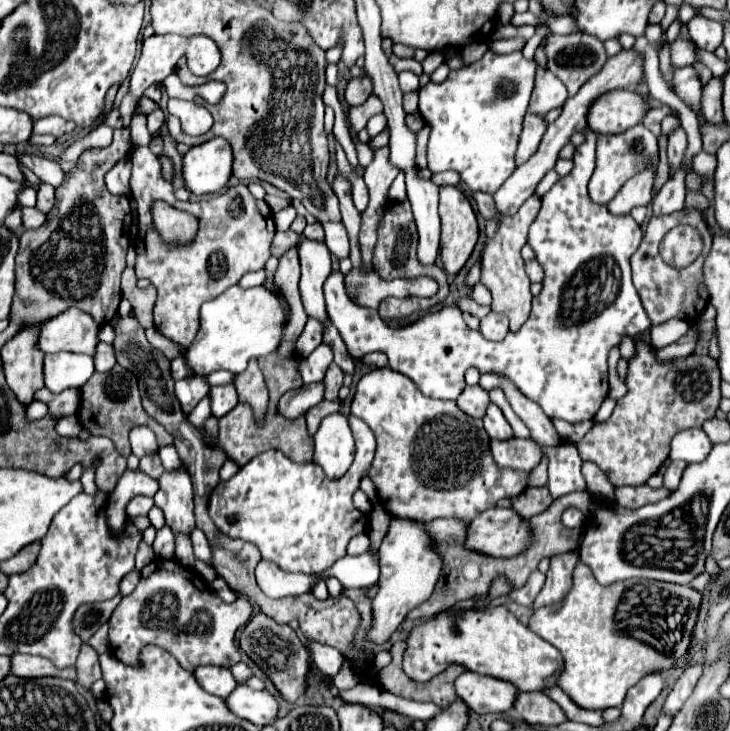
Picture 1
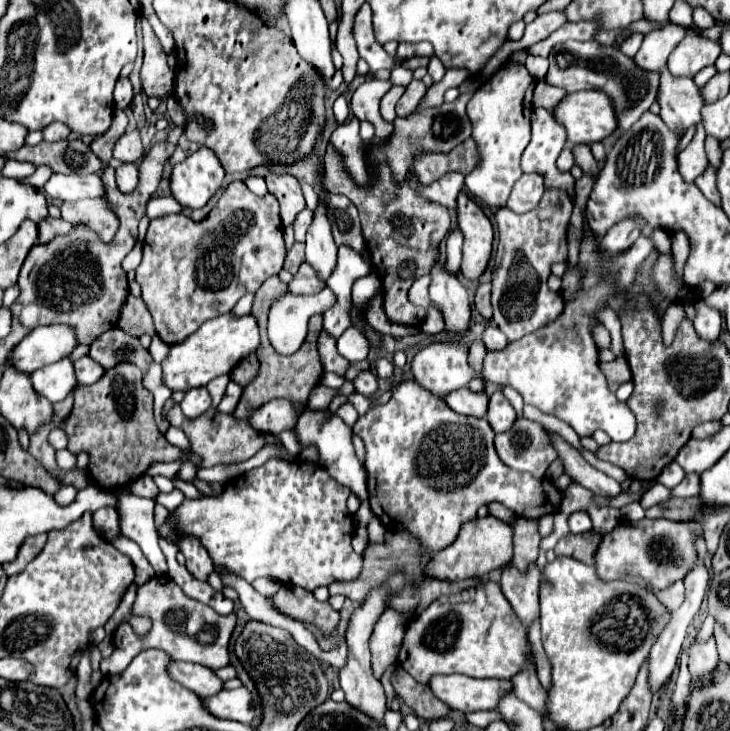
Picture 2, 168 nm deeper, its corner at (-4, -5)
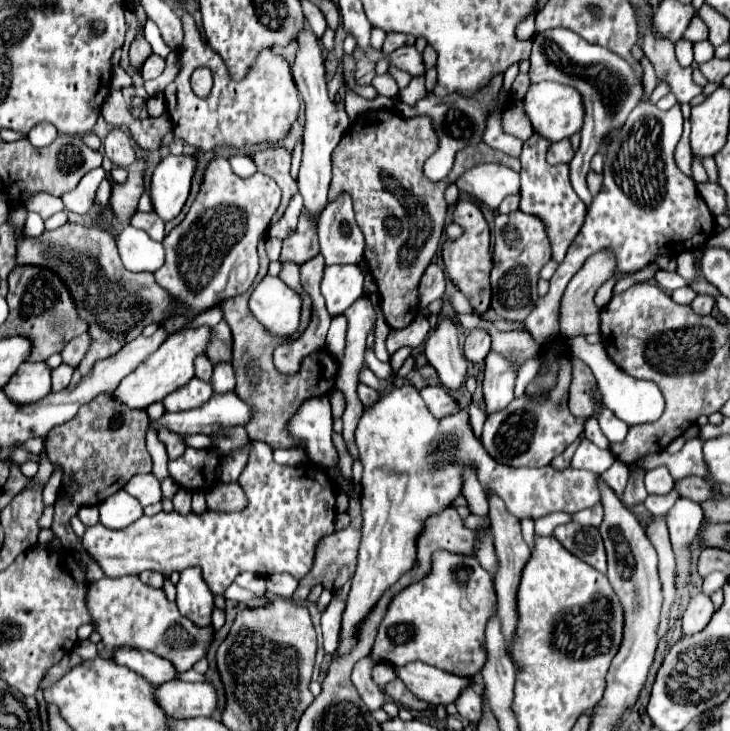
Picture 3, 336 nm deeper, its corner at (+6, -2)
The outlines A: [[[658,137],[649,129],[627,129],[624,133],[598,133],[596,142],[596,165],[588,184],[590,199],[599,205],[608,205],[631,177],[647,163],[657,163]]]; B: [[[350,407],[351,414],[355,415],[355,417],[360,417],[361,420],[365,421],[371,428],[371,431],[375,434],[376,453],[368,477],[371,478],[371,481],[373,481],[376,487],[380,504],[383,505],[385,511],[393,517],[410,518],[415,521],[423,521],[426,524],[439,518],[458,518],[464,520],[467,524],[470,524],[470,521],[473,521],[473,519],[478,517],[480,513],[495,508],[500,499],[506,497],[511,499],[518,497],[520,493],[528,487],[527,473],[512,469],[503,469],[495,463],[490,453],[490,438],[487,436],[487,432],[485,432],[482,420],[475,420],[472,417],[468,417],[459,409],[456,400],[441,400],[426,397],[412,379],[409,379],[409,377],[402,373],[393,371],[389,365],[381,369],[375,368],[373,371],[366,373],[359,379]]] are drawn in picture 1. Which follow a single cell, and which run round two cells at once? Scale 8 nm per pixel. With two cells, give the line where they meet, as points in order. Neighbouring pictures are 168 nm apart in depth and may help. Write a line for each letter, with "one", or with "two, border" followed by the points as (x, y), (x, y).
A: one
B: one

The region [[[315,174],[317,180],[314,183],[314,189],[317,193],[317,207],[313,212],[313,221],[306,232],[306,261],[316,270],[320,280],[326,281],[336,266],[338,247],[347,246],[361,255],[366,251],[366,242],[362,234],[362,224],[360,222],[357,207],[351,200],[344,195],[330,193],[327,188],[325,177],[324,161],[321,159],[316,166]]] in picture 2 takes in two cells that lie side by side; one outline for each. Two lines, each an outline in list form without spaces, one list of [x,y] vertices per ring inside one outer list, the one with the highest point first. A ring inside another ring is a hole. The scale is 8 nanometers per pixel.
[[[322,159],[316,168],[317,180],[315,180],[314,189],[319,202],[313,212],[313,221],[306,232],[305,252],[306,261],[316,270],[320,280],[326,281],[336,266],[338,247],[335,244],[328,217],[330,190],[324,179],[325,168]]]
[[[330,193],[328,217],[337,247],[347,246],[361,255],[366,251],[357,207],[344,195]]]

